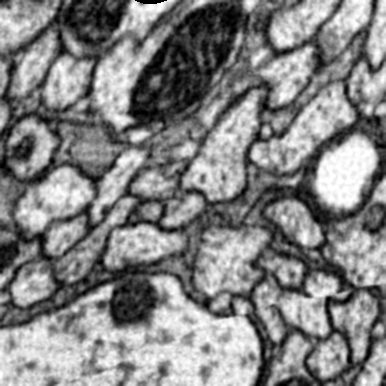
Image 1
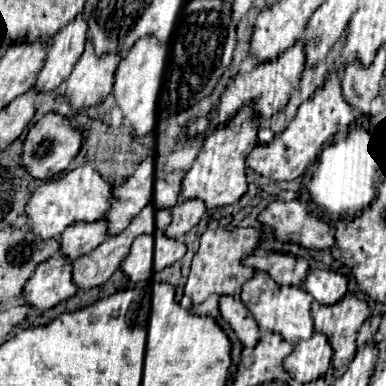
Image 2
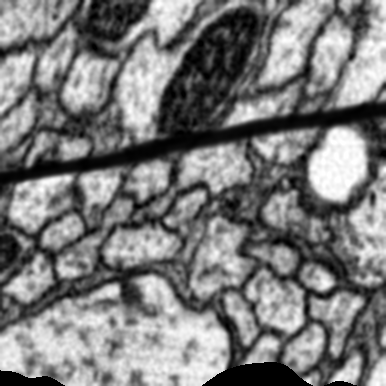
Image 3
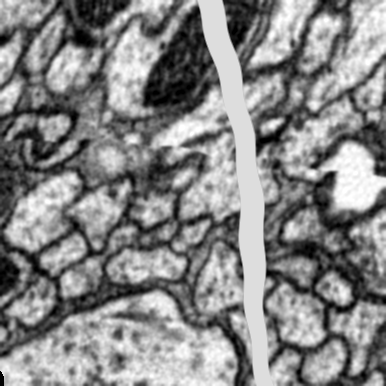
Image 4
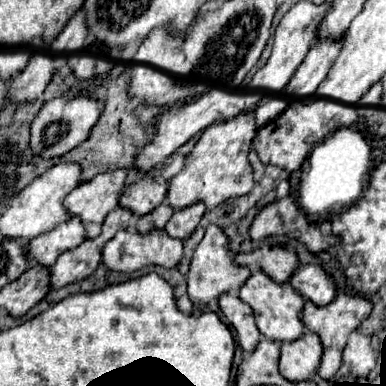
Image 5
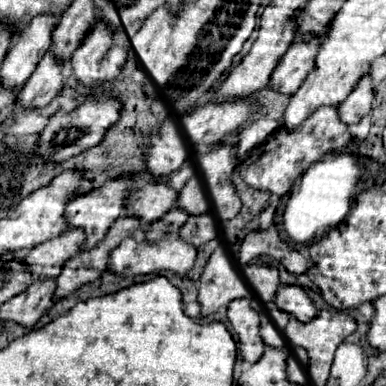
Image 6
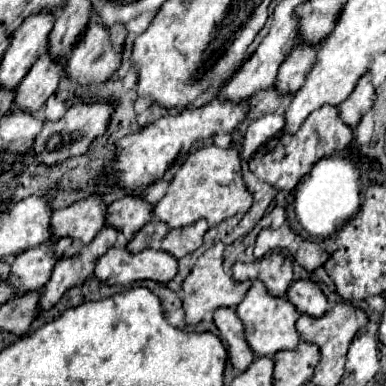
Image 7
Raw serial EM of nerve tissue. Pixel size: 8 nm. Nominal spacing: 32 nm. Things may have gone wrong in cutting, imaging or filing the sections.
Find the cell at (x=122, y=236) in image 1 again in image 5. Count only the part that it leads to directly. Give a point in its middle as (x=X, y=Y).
(x=129, y=252)

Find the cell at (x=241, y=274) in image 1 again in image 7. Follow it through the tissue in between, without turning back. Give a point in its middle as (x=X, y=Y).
(x=208, y=287)

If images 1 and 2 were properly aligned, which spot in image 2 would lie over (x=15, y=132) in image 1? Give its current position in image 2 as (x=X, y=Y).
(x=33, y=133)

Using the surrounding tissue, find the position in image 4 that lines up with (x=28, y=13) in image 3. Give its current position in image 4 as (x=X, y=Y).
(x=15, y=7)

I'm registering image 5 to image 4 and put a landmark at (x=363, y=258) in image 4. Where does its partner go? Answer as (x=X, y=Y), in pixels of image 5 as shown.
(x=352, y=252)

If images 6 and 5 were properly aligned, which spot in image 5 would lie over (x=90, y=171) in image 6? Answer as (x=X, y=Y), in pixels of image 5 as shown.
(x=80, y=168)

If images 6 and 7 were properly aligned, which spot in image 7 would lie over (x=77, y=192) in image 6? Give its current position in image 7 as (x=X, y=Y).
(x=66, y=198)

